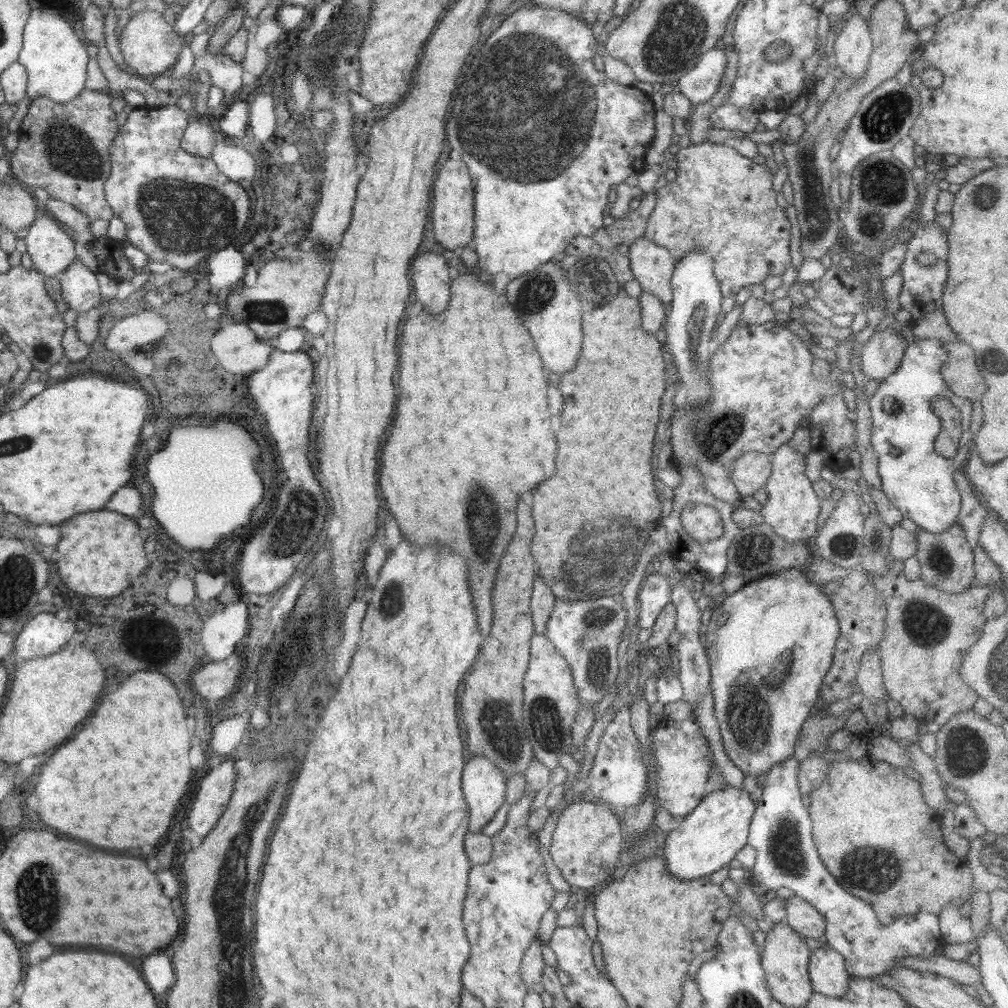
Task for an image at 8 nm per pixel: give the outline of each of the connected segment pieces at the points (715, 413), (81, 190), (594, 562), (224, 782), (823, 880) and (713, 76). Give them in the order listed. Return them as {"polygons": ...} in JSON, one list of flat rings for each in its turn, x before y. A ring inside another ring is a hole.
{"polygons":[[[775,321,757,325,736,325,726,342,719,346,709,358,710,384,714,386,712,402,702,410,688,412,680,408,680,418,672,420,670,426,670,444,673,450,673,462,682,467,696,465,704,477,703,487,716,500,732,506,740,504,740,495,732,482,732,473,736,460,748,452,760,452,769,458,782,444,789,442,800,428,801,420,806,414,828,395,842,395,842,381,839,373,828,377,814,377,812,362,814,355,810,353,811,337,800,339,787,326,777,326]],[[84,88,78,97,66,103,54,102,46,97,34,99,17,130,18,147,13,153,8,153,13,176,31,188,43,188,50,197,71,204,90,219,110,221,114,213,105,199,104,183,111,171,109,146,120,127,116,121,117,113,111,108,112,98,111,93]],[[620,288,616,296,608,304,602,305,602,308,586,312,582,316,582,330,584,344,576,370,560,376,564,410,560,414,562,426,556,434,556,472,552,478,536,486,534,500,530,504,536,524,532,555,538,564,538,578,542,578,550,586,556,598,566,600,588,600,621,593,632,578,634,566,641,557,650,532,662,519,650,466,654,434,660,416,660,400,666,392,666,371,662,358,664,353,660,351,660,335,642,330,639,299,630,297,624,288],[540,554,544,554,542,558,546,558,548,554,550,568,544,568,540,564]],[[233,757,213,764,212,772,207,772,204,780,200,780,200,790,191,812,188,814,188,826,200,838,204,838,220,820,222,813,227,809,233,784,237,779]],[[794,756,776,763,763,775,764,788,762,795,755,804,755,811,751,820,747,844,754,847,757,857,752,868,754,878,768,895,773,894,778,888,790,888,794,894,803,898,810,904,825,921,825,941,827,945,840,956,844,957,845,968,851,978,876,978,886,974,892,968,898,967,897,960,910,956,932,956,944,943,940,933,938,916,929,913,902,916,890,925,878,922,874,909,861,898,846,892,841,884,836,882,831,872,826,870,813,839,813,822,808,809,802,803,801,792,798,786,799,762]],[[710,49,698,59,692,70,679,77,674,86,692,106,702,104,718,91,727,65,722,49]]]}

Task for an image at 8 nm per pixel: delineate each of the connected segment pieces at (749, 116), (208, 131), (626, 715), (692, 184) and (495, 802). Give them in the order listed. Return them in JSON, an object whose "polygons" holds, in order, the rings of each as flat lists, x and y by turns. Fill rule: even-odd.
{"polygons":[[[726,103,719,106,712,114,710,120,715,128,724,130,740,130,749,133,759,129,759,113,747,108,738,108,733,104]],[[205,118,190,119,181,140,181,147,194,156,210,158,215,142,215,132]],[[626,704,607,725,601,736,596,756,589,774,591,782,590,797,611,806,621,813,628,807,641,805,648,790,648,768,643,763,642,745,631,727,631,712]],[[685,141,681,149,674,156,674,159,677,162,676,178,654,192,656,204,654,210,649,214,645,236,661,247,667,248,667,251,675,258,676,265,678,265,678,260,682,260,681,258,690,251,704,251,707,255,710,255,713,258,714,276,719,282,723,296,736,296,741,288,764,282,768,274,781,276,785,272,786,267,791,265,790,241,796,237,796,230,792,218,776,203,777,193,772,189,772,171,764,163,757,164,753,159,740,155,734,149,731,142,726,144,712,142,693,144]],[[476,755,464,766,462,790,469,806,468,831,481,832,504,804,506,789,502,770,486,757]]]}

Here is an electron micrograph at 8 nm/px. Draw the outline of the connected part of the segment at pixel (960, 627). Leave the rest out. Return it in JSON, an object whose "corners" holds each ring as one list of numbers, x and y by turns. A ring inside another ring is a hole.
{"corners":[[890,560,888,570,883,575,870,573,873,585,886,603,885,638,881,640,879,656,883,672,883,683,889,699,902,706,904,715,912,715,920,724,936,723,942,726,956,714,974,707,979,697,960,678,962,661,968,649,982,637,985,627,985,600,991,591,988,587,973,584,959,593,947,593,941,588,932,587,922,579,906,579,902,561]]}

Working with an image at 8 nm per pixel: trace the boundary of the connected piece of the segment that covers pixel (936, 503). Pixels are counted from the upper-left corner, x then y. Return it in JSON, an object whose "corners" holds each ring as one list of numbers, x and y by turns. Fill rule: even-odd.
{"corners":[[917,338,915,343,907,346,898,368,879,384,877,391,869,399,873,420,870,426,871,446,877,456,881,490,894,507,900,510,903,518,910,518,918,528,934,534,946,531,958,520,961,496,953,474,964,468,971,453,968,443,974,436,969,431,972,402,956,396,944,382,941,368,946,361,946,351,938,339],[885,396,895,398,901,406,900,412,884,412,882,399],[936,398,949,400,961,412,961,438,956,456,952,459,946,459,935,452,934,441,941,426,933,409],[894,448,900,450,898,456,890,454]]}

